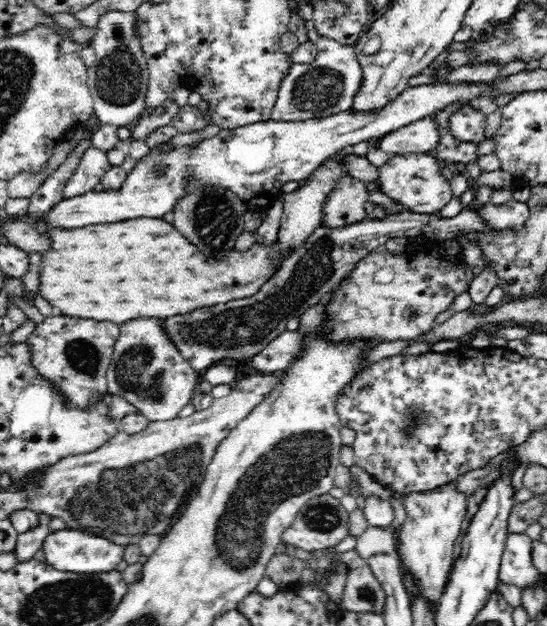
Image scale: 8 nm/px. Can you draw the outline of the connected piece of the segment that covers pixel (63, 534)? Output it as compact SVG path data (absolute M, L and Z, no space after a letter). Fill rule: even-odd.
M69 528L49 531L41 546L45 554L45 562L49 566L63 572L79 574L101 574L115 571L117 564L124 559L124 545L117 544L107 536L88 529Z

